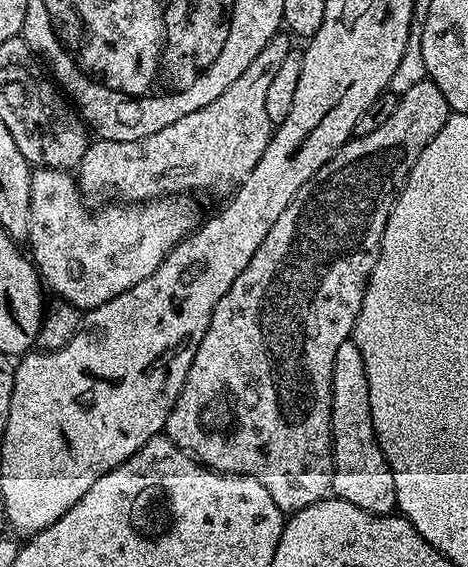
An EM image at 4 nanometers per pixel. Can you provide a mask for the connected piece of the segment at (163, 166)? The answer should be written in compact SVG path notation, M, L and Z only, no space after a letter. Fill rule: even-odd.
M278 32L224 95L208 103L208 107L168 123L156 135L135 141L91 140L82 162L76 166L76 180L83 194L111 189L122 196L119 198L137 203L156 197L194 195L190 193L229 194L237 189L252 167L260 163L260 155L270 142L272 126L264 102L276 70L284 64L284 55L292 51L290 41L289 32Z

